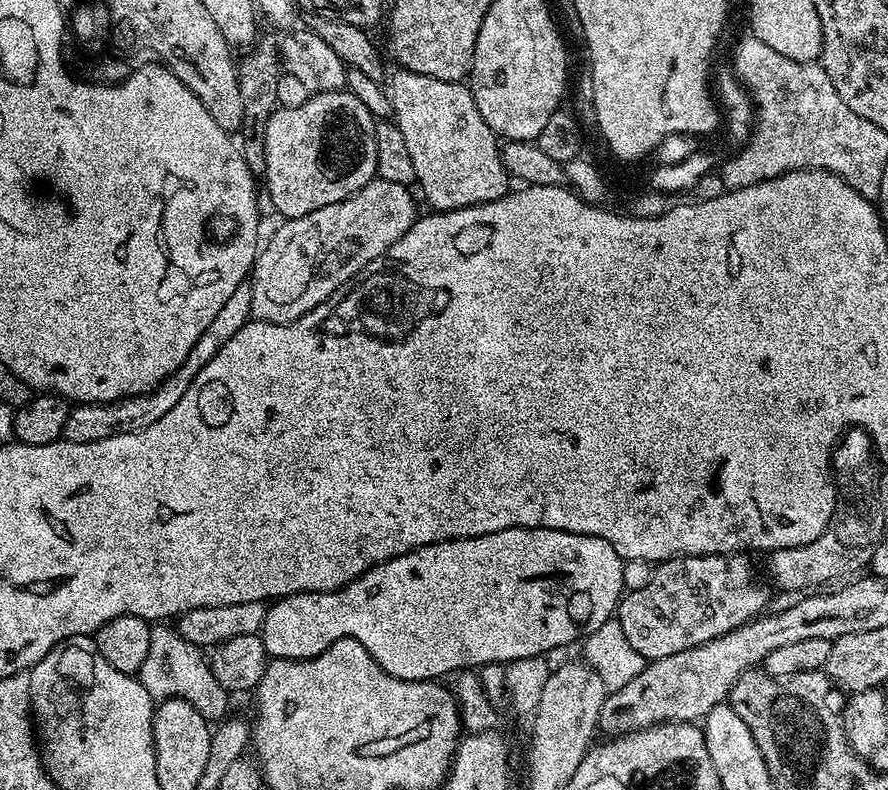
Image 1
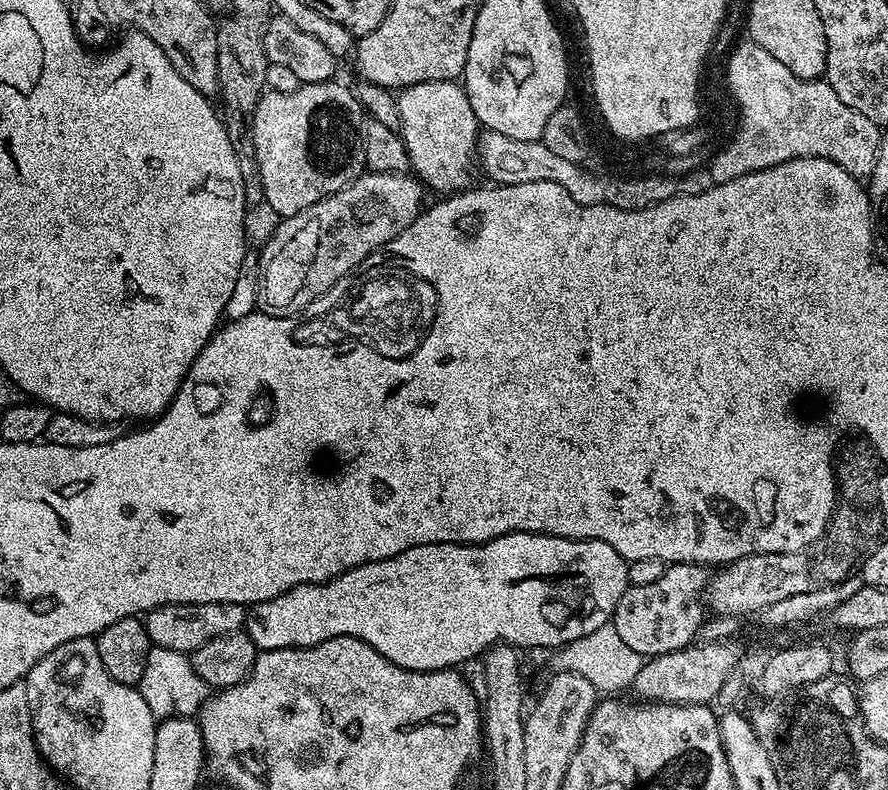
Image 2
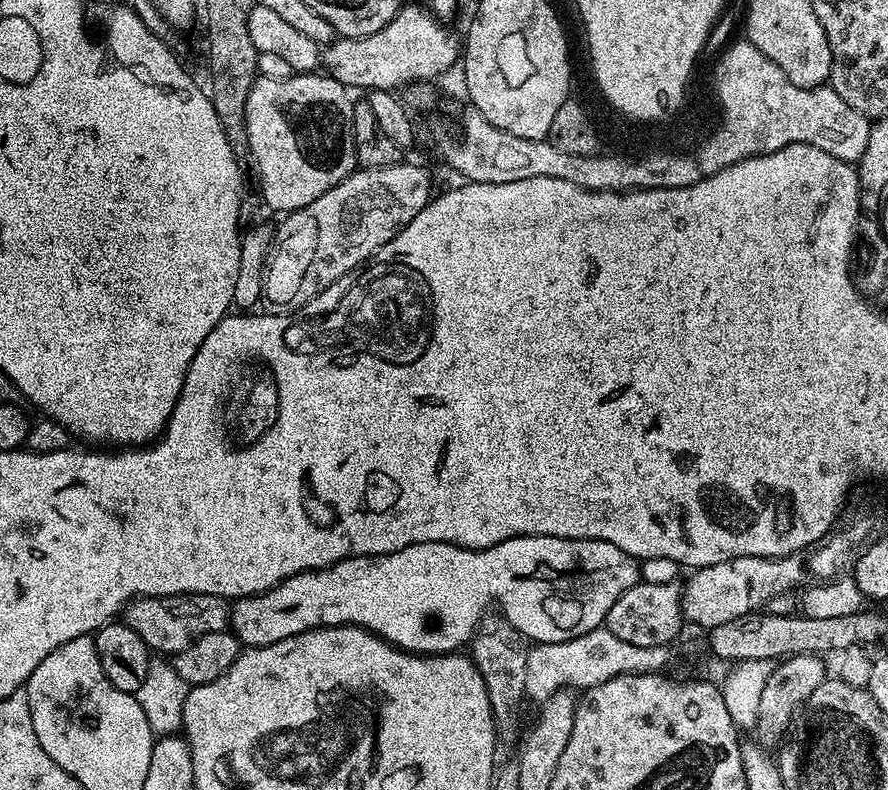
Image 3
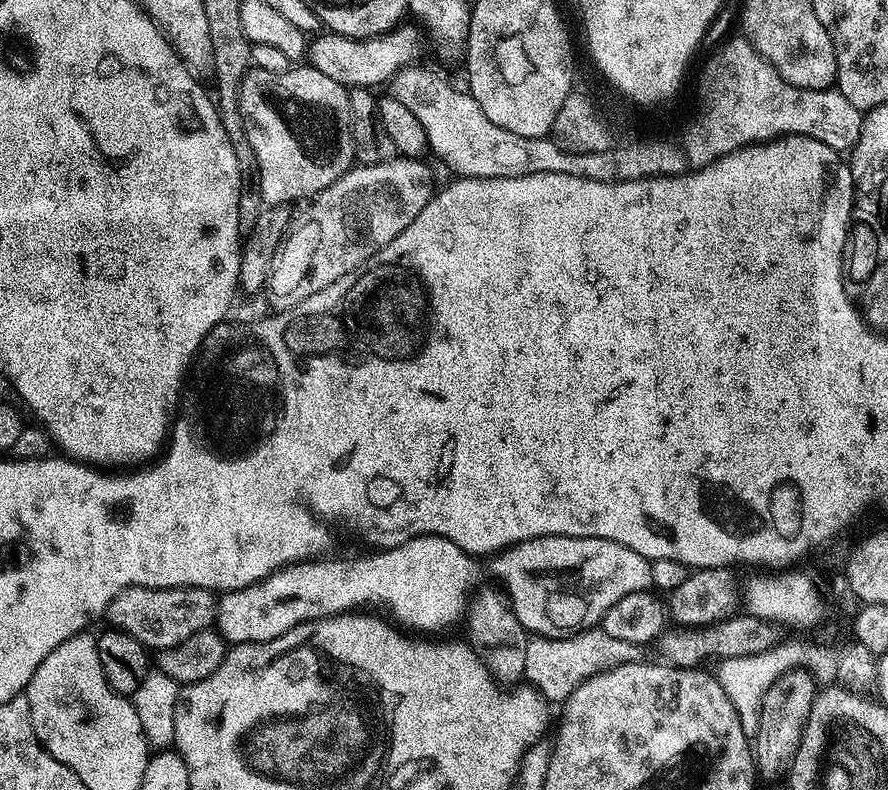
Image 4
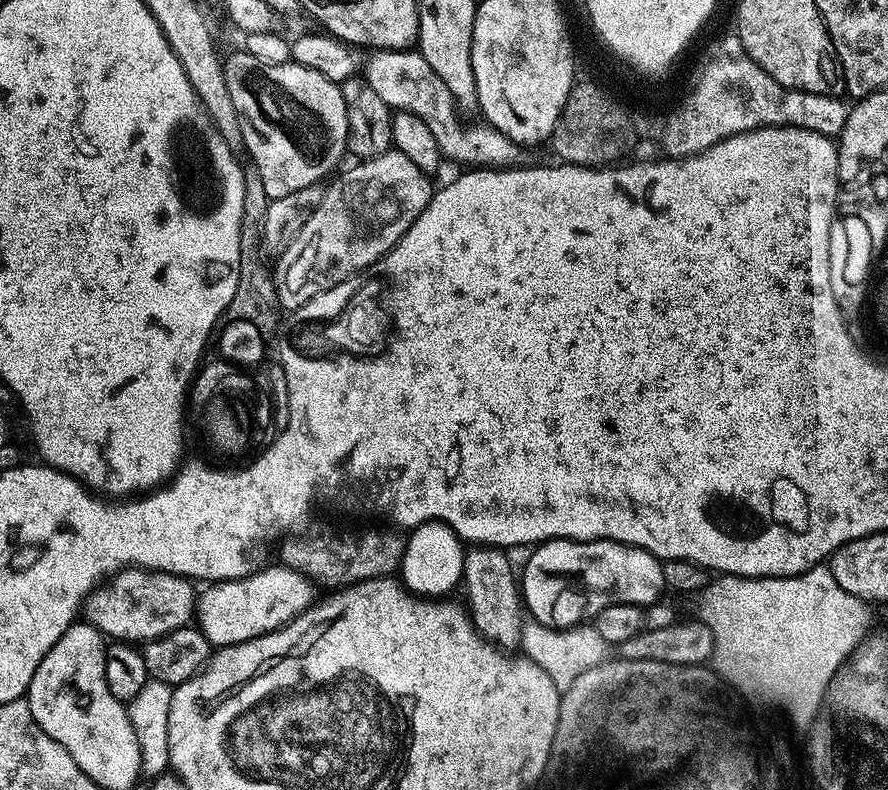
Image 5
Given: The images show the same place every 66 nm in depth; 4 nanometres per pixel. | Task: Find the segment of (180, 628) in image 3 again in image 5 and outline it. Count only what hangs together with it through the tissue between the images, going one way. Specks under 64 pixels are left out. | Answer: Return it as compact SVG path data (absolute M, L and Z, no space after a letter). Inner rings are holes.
M135 566L121 568L85 600L82 612L87 623L93 624L113 641L157 640L193 623L198 592L192 588L195 588L193 581L171 576L168 572L150 572Z

